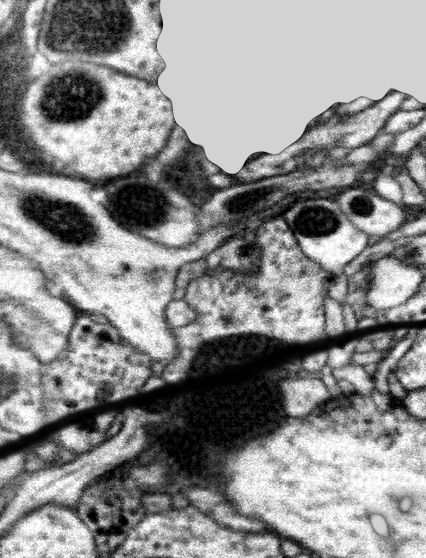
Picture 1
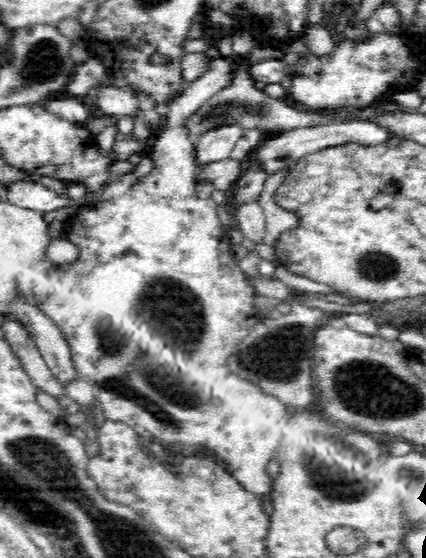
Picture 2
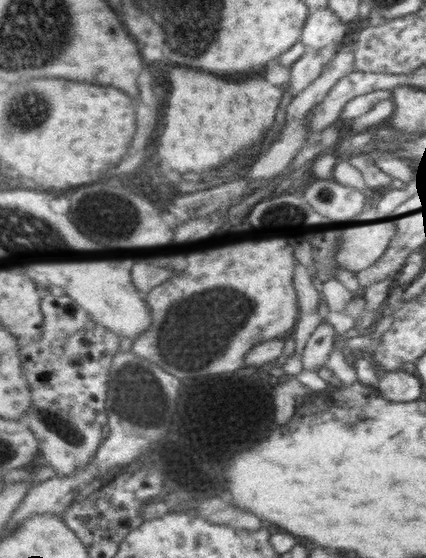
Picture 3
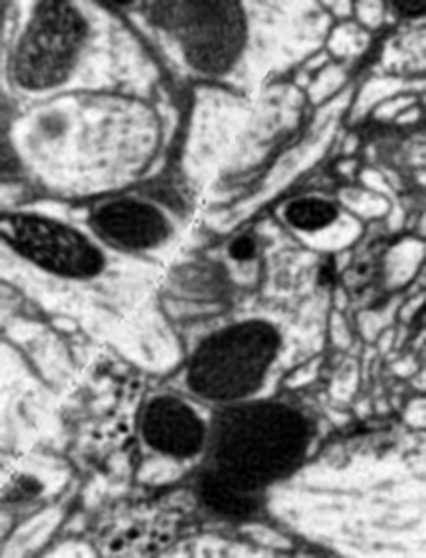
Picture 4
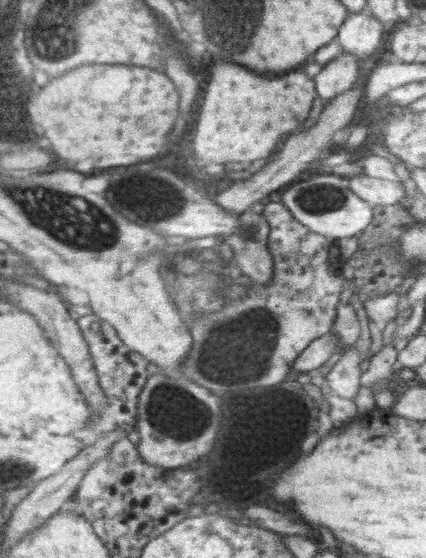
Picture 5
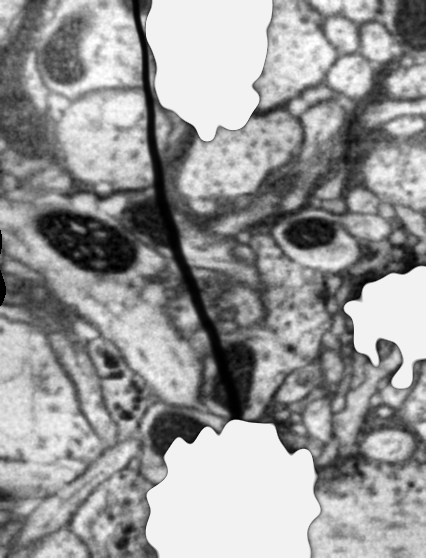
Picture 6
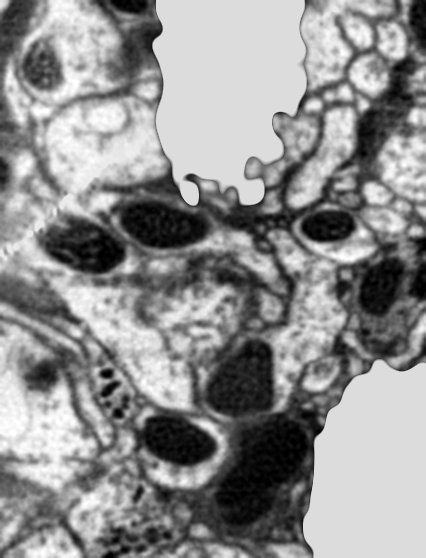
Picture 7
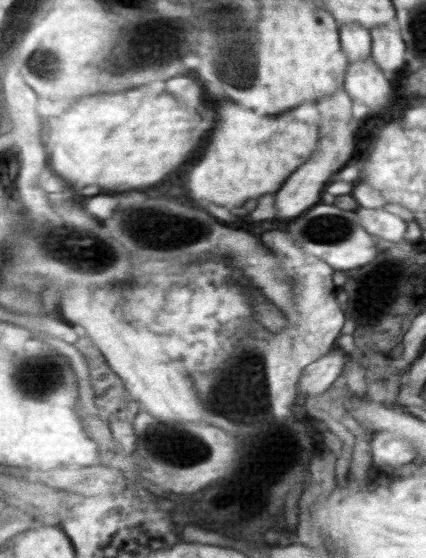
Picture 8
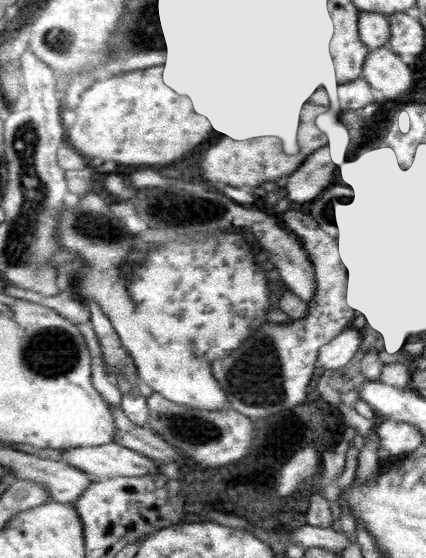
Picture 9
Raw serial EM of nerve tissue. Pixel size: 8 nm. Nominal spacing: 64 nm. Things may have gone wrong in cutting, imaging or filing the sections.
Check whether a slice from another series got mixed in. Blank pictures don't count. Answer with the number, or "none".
2

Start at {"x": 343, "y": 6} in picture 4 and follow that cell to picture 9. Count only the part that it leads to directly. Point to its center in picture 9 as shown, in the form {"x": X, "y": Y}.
{"x": 374, "y": 31}

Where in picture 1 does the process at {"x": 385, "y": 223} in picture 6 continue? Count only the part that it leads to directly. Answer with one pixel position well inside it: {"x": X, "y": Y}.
{"x": 368, "y": 211}

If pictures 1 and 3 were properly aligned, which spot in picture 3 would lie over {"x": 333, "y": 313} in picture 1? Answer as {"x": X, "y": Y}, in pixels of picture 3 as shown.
{"x": 297, "y": 269}

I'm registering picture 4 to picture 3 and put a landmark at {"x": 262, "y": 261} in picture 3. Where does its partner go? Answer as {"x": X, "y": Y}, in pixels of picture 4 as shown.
{"x": 294, "y": 296}

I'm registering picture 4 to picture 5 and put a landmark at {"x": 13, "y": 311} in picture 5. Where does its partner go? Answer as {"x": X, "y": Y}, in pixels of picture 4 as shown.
{"x": 3, "y": 341}

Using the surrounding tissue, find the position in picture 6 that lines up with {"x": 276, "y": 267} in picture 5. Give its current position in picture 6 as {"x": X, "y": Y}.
{"x": 260, "y": 300}

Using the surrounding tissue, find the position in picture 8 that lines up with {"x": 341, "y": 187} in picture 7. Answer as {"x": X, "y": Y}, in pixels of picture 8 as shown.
{"x": 336, "y": 191}

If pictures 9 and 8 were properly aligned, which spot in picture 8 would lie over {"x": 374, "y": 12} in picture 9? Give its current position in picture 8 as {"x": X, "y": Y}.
{"x": 356, "y": 29}

